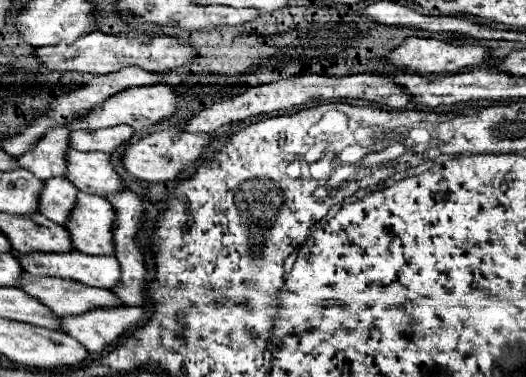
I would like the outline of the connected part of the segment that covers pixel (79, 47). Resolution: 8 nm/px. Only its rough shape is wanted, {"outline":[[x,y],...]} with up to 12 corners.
{"outline":[[91,32],[73,44],[35,48],[55,72],[109,74],[179,68],[195,50],[179,38]]}

